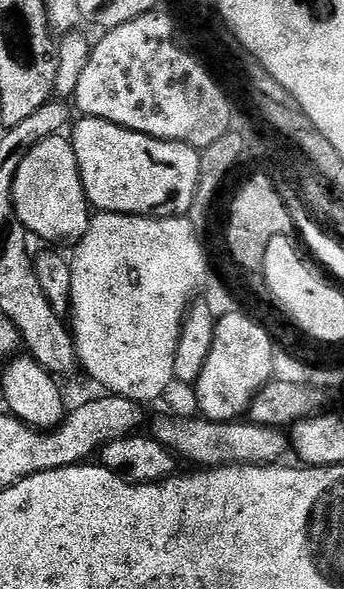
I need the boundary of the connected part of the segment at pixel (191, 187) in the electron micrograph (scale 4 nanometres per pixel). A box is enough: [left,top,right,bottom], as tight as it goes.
[71,116,201,217]

